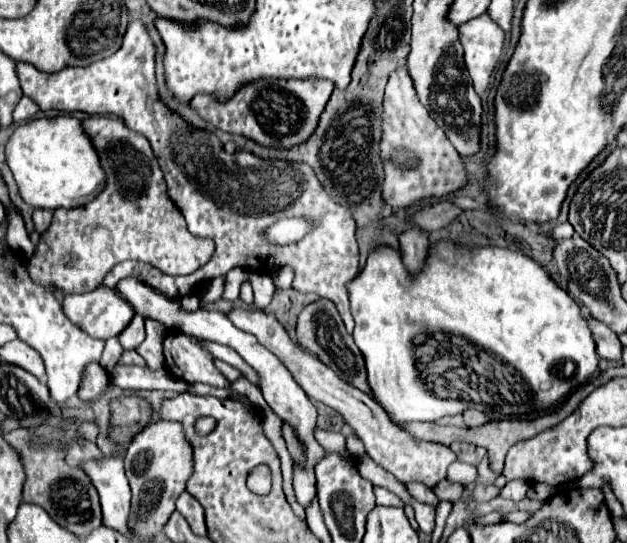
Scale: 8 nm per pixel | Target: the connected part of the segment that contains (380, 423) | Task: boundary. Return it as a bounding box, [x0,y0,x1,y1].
[227,308,457,486]

